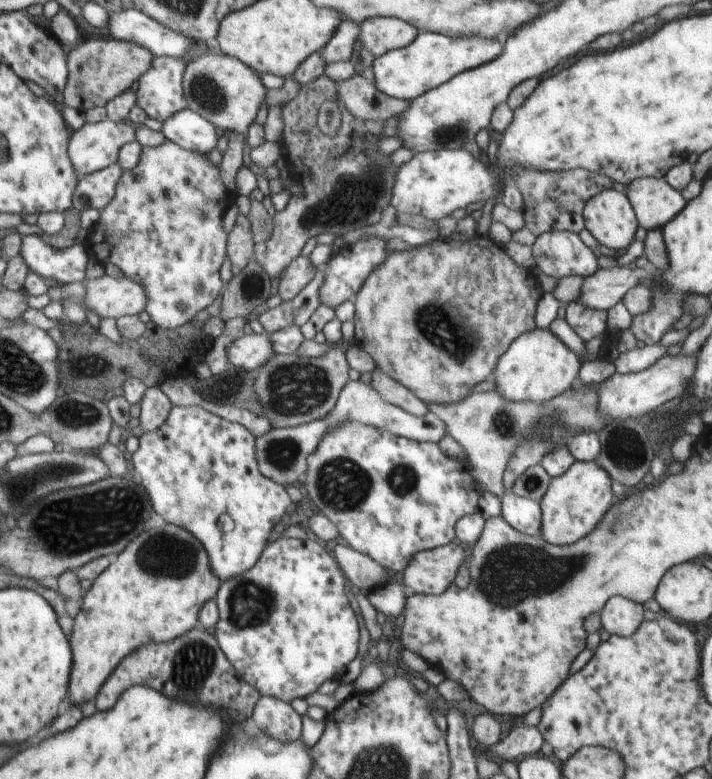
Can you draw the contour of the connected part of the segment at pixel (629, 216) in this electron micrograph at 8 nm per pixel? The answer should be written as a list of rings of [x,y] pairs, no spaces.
[[[611,188],[588,199],[583,224],[598,243],[612,250],[628,249],[639,226],[628,197]]]

